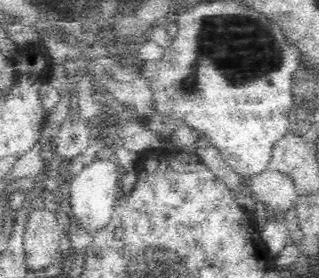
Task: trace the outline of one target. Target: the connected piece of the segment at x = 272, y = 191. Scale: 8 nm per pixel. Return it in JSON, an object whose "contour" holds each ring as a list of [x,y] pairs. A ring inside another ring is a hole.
{"contour":[[[264,170],[250,178],[250,188],[255,200],[265,204],[270,213],[285,213],[292,209],[298,198],[294,182],[288,174]]]}

